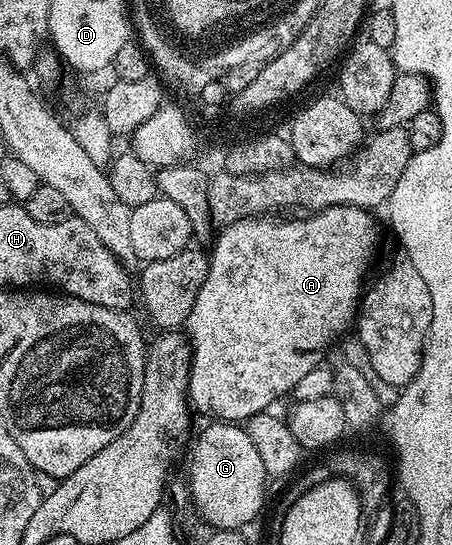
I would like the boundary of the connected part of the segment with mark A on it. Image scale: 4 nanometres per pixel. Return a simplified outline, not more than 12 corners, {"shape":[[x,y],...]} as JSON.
{"shape":[[371,216],[214,237],[187,398],[246,422],[357,320]]}

